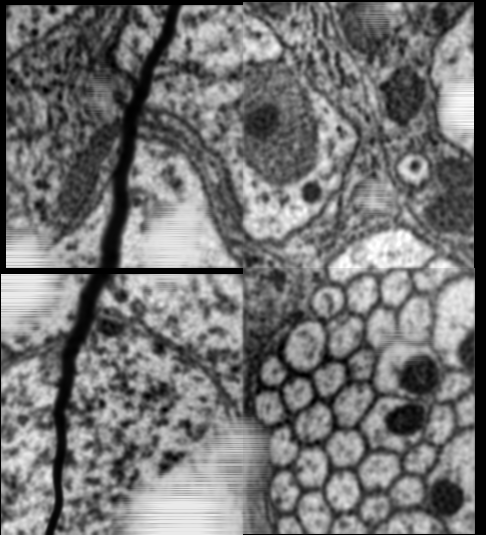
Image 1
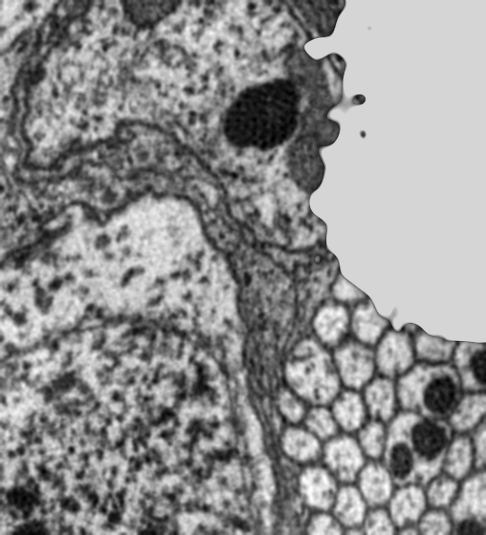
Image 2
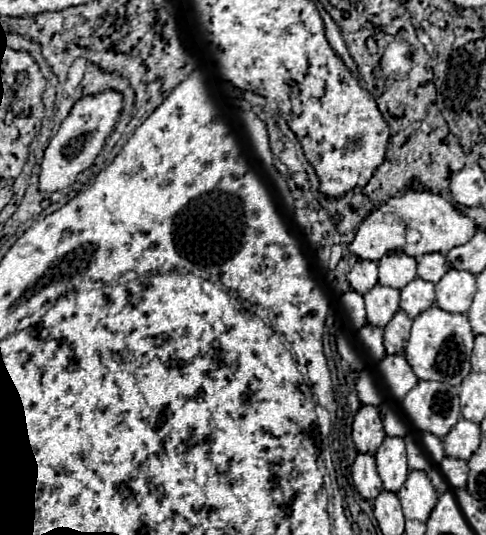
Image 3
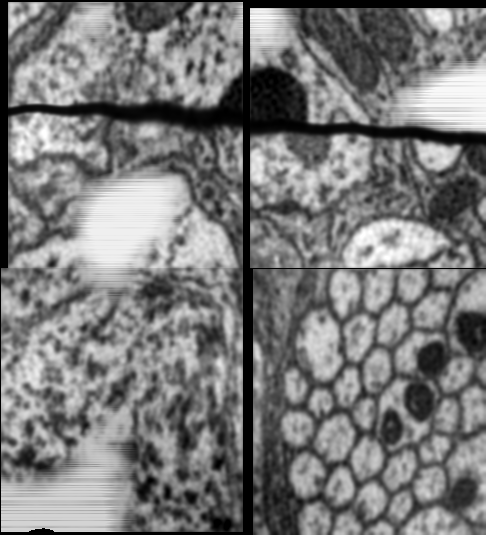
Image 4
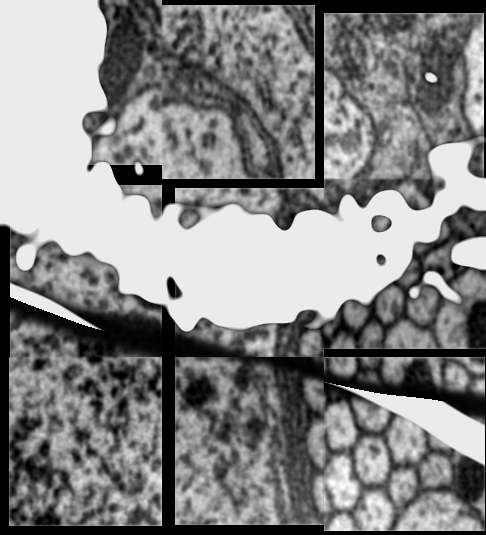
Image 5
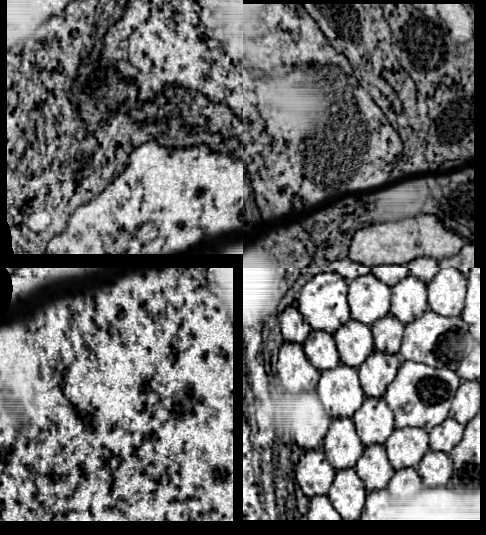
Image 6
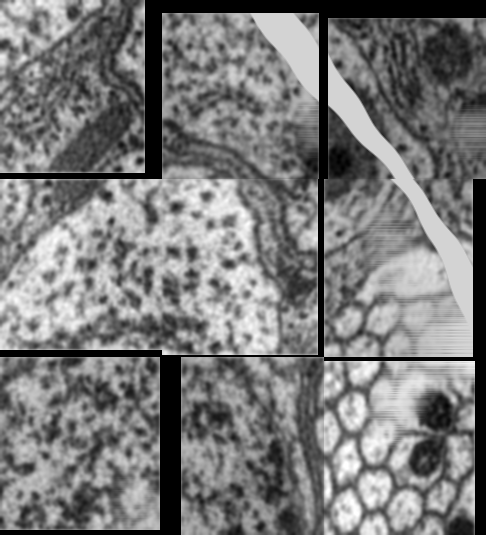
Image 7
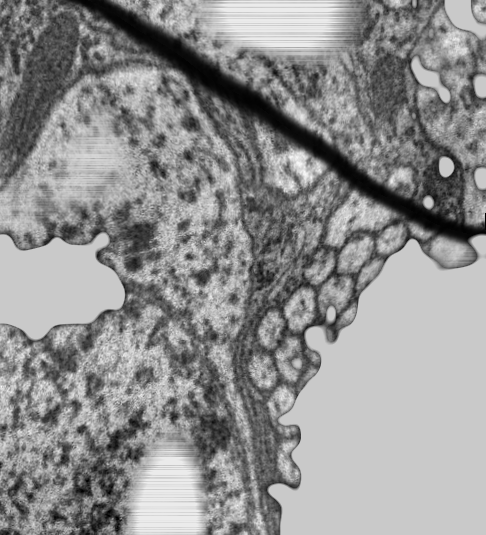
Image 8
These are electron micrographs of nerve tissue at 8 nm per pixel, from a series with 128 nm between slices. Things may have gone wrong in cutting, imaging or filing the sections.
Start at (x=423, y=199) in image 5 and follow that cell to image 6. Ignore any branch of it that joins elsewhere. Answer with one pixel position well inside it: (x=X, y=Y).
(x=394, y=243)

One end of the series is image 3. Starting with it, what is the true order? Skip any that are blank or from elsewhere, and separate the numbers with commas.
3, 5, 8, 7, 1, 6, 2, 4

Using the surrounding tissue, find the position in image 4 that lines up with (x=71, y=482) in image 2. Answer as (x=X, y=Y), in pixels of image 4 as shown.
(x=77, y=439)

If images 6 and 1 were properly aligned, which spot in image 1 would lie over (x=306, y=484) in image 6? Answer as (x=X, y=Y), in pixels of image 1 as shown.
(x=275, y=513)

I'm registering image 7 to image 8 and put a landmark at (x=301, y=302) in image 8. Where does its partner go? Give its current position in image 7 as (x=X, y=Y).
(x=332, y=348)

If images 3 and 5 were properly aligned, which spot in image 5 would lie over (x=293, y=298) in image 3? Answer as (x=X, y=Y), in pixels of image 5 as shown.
(x=240, y=338)

